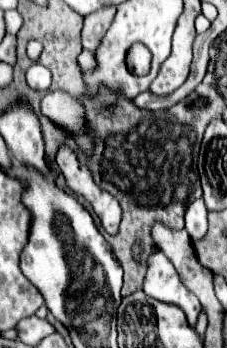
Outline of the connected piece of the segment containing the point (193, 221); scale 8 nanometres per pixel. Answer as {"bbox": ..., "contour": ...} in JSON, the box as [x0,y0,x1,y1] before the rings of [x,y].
{"bbox":[185,199,207,239],"contour":[[[195,199],[185,209],[185,229],[191,235],[191,239],[203,239],[207,233],[207,207],[203,199]]]}

